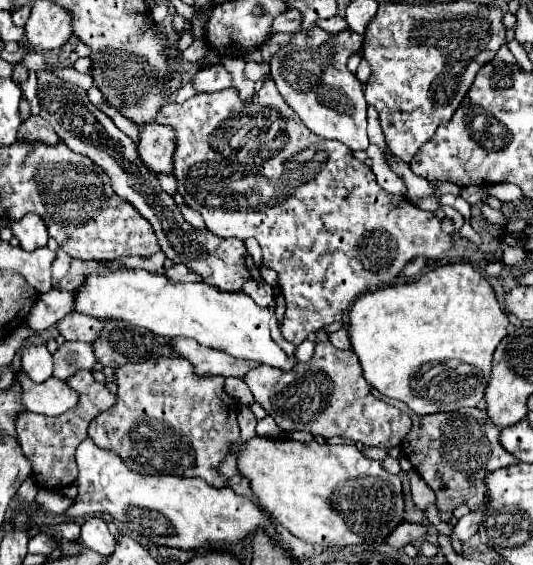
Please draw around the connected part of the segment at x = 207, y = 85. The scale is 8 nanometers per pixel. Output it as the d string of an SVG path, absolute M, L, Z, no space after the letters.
M209 66L209 68L201 68L193 80L191 80L193 88L197 94L201 92L217 92L217 90L225 90L231 86L231 74L221 66Z

